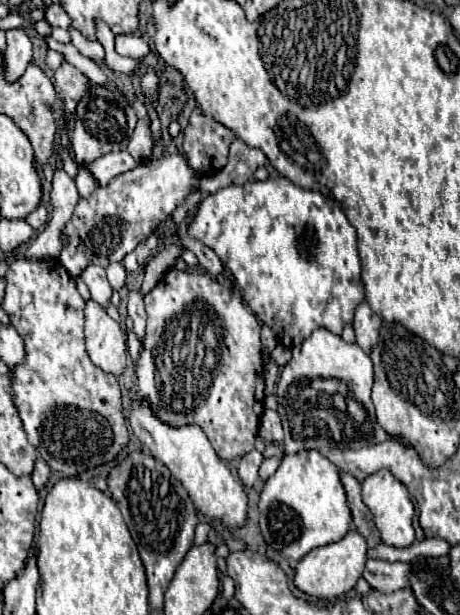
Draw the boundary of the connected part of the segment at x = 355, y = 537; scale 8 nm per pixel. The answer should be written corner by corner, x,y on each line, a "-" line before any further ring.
353,529
341,541
309,551
295,569
295,585
311,597
319,597
319,599
341,597
343,593
351,591
357,579
361,577
365,569
365,561
367,561
367,549
369,547
367,547
365,537
357,529

